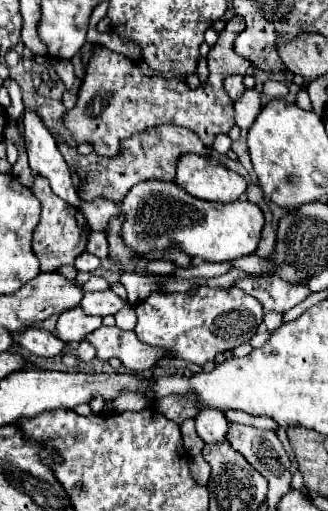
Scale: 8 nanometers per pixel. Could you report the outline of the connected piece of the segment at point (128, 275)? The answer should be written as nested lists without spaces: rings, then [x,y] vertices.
[[[124,272],[120,278],[122,286],[128,292],[128,302],[130,304],[138,304],[144,300],[144,296],[148,292],[156,292],[158,286],[162,284],[162,278],[154,278],[154,276],[140,276],[136,272]]]

